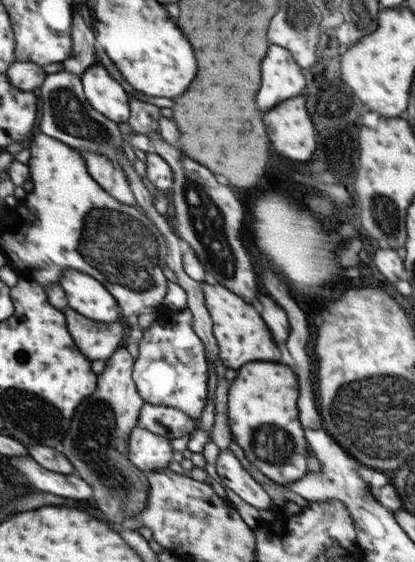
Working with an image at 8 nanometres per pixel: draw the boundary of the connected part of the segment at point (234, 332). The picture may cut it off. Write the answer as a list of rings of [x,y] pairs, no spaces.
[[[202,284],[204,307],[212,325],[212,335],[216,341],[218,359],[227,369],[238,369],[248,361],[278,361],[280,351],[274,345],[270,331],[256,313],[256,309],[244,303],[241,297],[226,289],[223,285]]]

